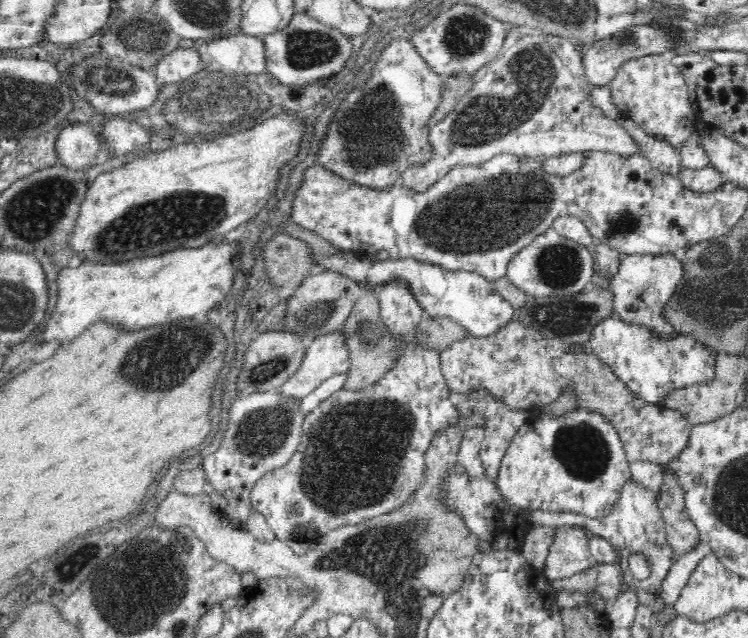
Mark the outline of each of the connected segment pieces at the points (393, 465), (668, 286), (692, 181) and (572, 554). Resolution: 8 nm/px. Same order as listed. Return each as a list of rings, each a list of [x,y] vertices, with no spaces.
[[[386,286],[377,296],[381,323],[393,340],[390,368],[364,390],[337,390],[310,412],[302,413],[299,446],[284,464],[262,474],[249,498],[250,504],[265,516],[275,536],[298,556],[322,543],[323,536],[334,529],[361,526],[405,506],[423,484],[423,454],[433,432],[446,423],[457,422],[450,388],[442,373],[441,354],[418,338],[425,312],[403,286]]]
[[[622,255],[616,274],[605,277],[608,293],[612,295],[612,314],[626,324],[643,326],[651,334],[651,338],[655,338],[655,342],[668,344],[676,340],[679,334],[676,327],[668,322],[664,312],[683,277],[683,272],[678,255]]]
[[[712,162],[703,167],[686,167],[680,164],[677,175],[686,188],[700,194],[714,192],[725,183],[723,172]]]
[[[564,524],[554,528],[542,575],[549,582],[570,578],[594,564],[590,552],[591,533],[578,525]]]

